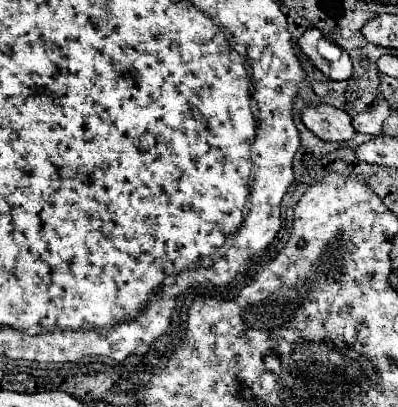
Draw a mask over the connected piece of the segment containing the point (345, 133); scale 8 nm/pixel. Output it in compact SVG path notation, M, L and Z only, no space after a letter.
M329 104L305 108L301 120L321 140L345 142L355 136L355 128L351 126L351 116L345 110L339 110Z

